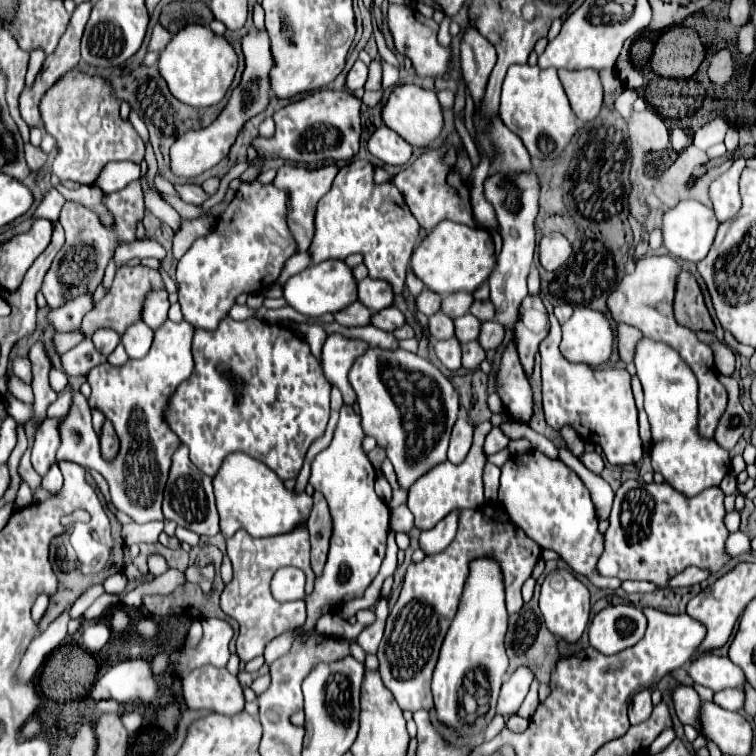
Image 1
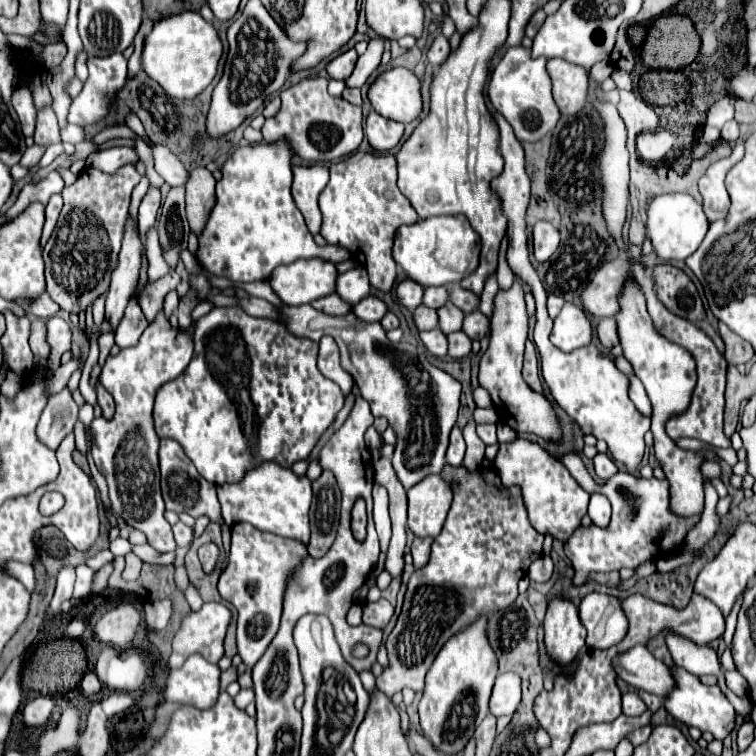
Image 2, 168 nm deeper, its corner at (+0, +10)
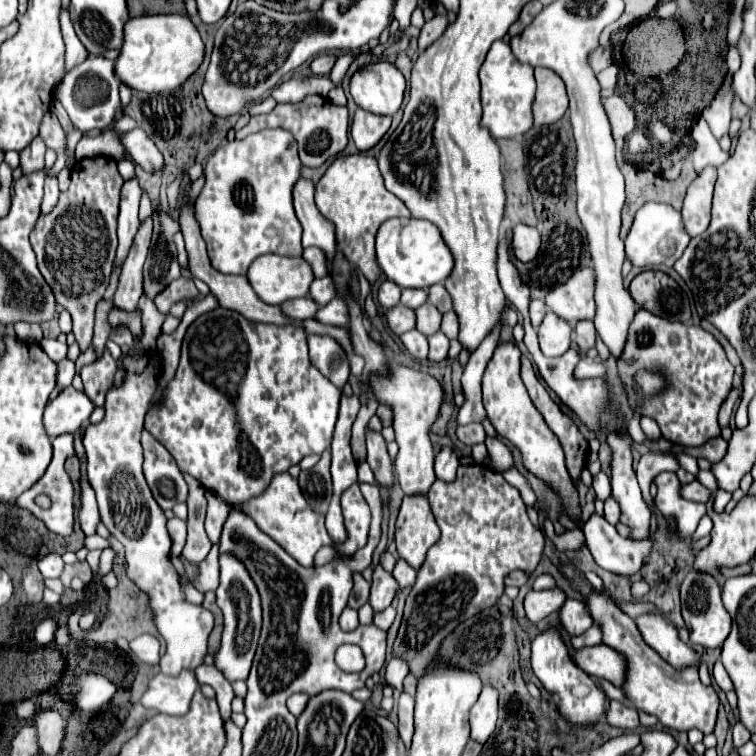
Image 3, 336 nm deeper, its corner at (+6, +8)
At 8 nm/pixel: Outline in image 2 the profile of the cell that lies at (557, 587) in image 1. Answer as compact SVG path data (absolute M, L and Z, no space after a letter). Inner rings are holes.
M562 597L552 599L544 619L544 645L548 657L558 665L570 665L584 649L586 629L578 621L576 605Z

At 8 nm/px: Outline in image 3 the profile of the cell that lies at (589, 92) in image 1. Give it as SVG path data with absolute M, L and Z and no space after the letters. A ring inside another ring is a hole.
M536 67L534 77L538 83L534 101L534 125L556 123L568 111L568 93L564 81L554 71L544 67Z

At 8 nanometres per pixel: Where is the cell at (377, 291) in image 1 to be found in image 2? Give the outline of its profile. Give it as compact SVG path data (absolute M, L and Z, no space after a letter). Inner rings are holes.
M364 267L358 269L350 269L342 275L336 277L336 289L338 297L346 303L354 303L360 301L362 297L366 297L370 293L370 281L368 281L368 273Z

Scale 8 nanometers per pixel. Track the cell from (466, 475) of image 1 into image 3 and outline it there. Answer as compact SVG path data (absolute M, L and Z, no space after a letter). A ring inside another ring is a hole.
M406 495L396 521L396 547L402 559L420 569L426 551L438 541L440 529L426 495Z

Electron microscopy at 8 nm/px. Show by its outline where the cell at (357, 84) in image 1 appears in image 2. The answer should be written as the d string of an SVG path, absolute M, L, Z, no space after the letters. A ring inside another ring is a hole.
M350 49L350 51L338 55L336 59L332 59L332 61L326 65L326 71L328 71L328 75L330 75L332 79L344 81L344 79L352 73L352 69L354 69L354 65L356 65L356 59L358 59L356 49Z

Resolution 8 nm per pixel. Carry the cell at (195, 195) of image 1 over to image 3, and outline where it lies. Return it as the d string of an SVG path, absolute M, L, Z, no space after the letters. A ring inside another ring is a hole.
M140 127L122 135L122 145L126 147L132 161L138 163L144 171L156 173L164 169L164 157L160 155L160 149L148 139L148 135Z

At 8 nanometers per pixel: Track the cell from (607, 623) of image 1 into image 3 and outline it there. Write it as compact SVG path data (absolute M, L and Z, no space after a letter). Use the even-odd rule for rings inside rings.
M568 597L566 603L562 605L560 619L562 619L562 627L568 631L568 635L582 635L584 631L588 631L588 627L594 625L588 605L584 601L572 599L572 597Z

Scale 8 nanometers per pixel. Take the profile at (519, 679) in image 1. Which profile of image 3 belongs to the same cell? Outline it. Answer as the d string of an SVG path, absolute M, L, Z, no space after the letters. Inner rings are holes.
M484 687L476 705L470 711L470 727L472 739L484 743L496 729L498 721L498 691L494 687Z

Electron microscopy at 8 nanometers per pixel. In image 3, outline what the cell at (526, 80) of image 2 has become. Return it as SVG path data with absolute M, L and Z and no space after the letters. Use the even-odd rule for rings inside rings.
M494 41L490 53L480 69L480 83L482 83L482 125L490 129L492 137L496 139L510 139L516 135L524 135L534 125L532 103L536 95L536 81L534 81L534 67L528 63L520 63L514 59L512 49L504 41Z

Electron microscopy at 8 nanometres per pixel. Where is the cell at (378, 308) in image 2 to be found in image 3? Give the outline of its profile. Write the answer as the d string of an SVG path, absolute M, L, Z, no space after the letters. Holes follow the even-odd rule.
M336 297L326 307L320 307L320 311L316 313L316 319L328 325L336 325L336 327L348 327L350 323L348 303L342 297Z

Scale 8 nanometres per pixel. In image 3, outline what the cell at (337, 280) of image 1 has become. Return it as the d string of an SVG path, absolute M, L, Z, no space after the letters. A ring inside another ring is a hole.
M262 255L250 265L246 277L264 303L280 305L288 299L306 297L314 273L302 257Z

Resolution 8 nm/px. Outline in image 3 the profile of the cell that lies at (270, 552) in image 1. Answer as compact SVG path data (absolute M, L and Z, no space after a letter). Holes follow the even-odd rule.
M230 553L220 555L220 587L216 589L216 603L224 613L222 647L216 653L216 667L222 671L222 675L228 681L246 679L250 673L256 643L260 639L262 609L260 609L260 595L256 591L256 583L252 583L248 569L240 559L236 559Z

